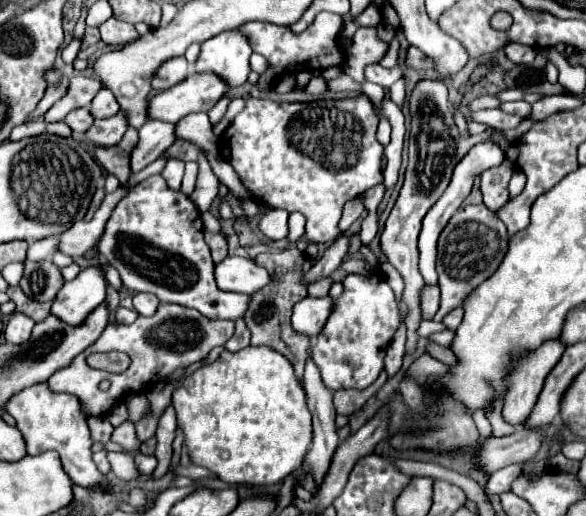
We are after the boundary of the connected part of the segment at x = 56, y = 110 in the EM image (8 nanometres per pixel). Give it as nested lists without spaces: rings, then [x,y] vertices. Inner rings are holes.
[[[81,74],[81,76],[71,78],[67,94],[49,108],[49,112],[45,114],[45,120],[57,122],[57,120],[63,120],[71,110],[81,108],[81,106],[89,106],[93,96],[101,88],[105,88],[105,84],[99,78],[93,78],[89,74]]]

